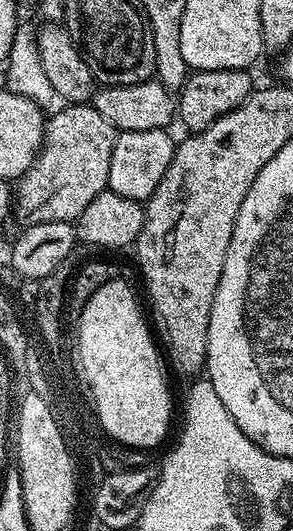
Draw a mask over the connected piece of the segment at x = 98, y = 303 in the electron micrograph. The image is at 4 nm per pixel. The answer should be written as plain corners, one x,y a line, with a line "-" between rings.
121,278
104,282
104,286
100,286
100,290
96,290
96,294
92,294
92,298
88,298
83,307
86,315
82,319
82,365
86,376
90,377
90,384
94,384
99,411
106,428
114,436
130,441
130,450
156,447
170,428
170,388
166,385
168,372
164,367
164,356
148,323
147,313
144,308
142,313
129,282

